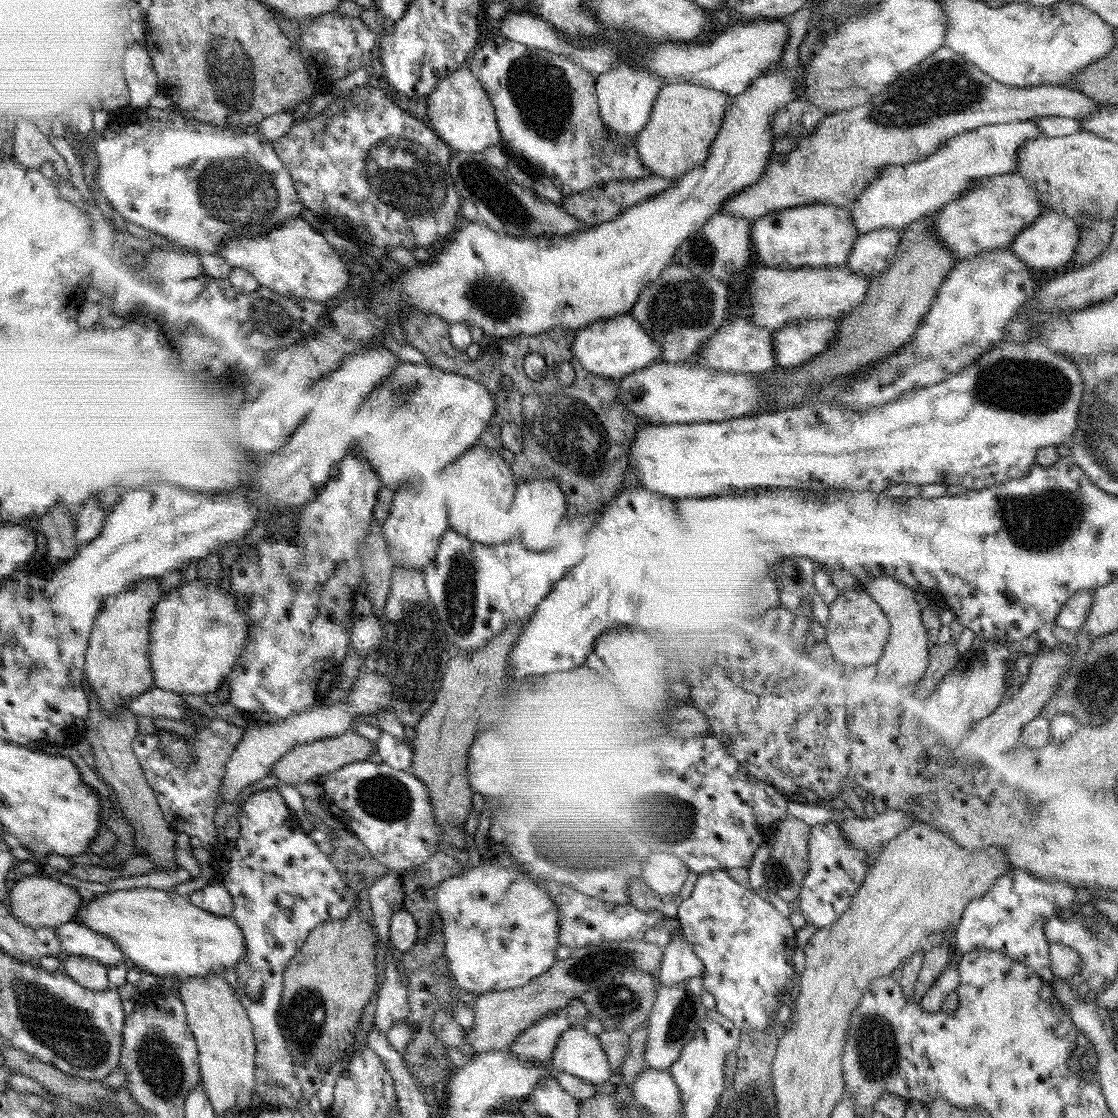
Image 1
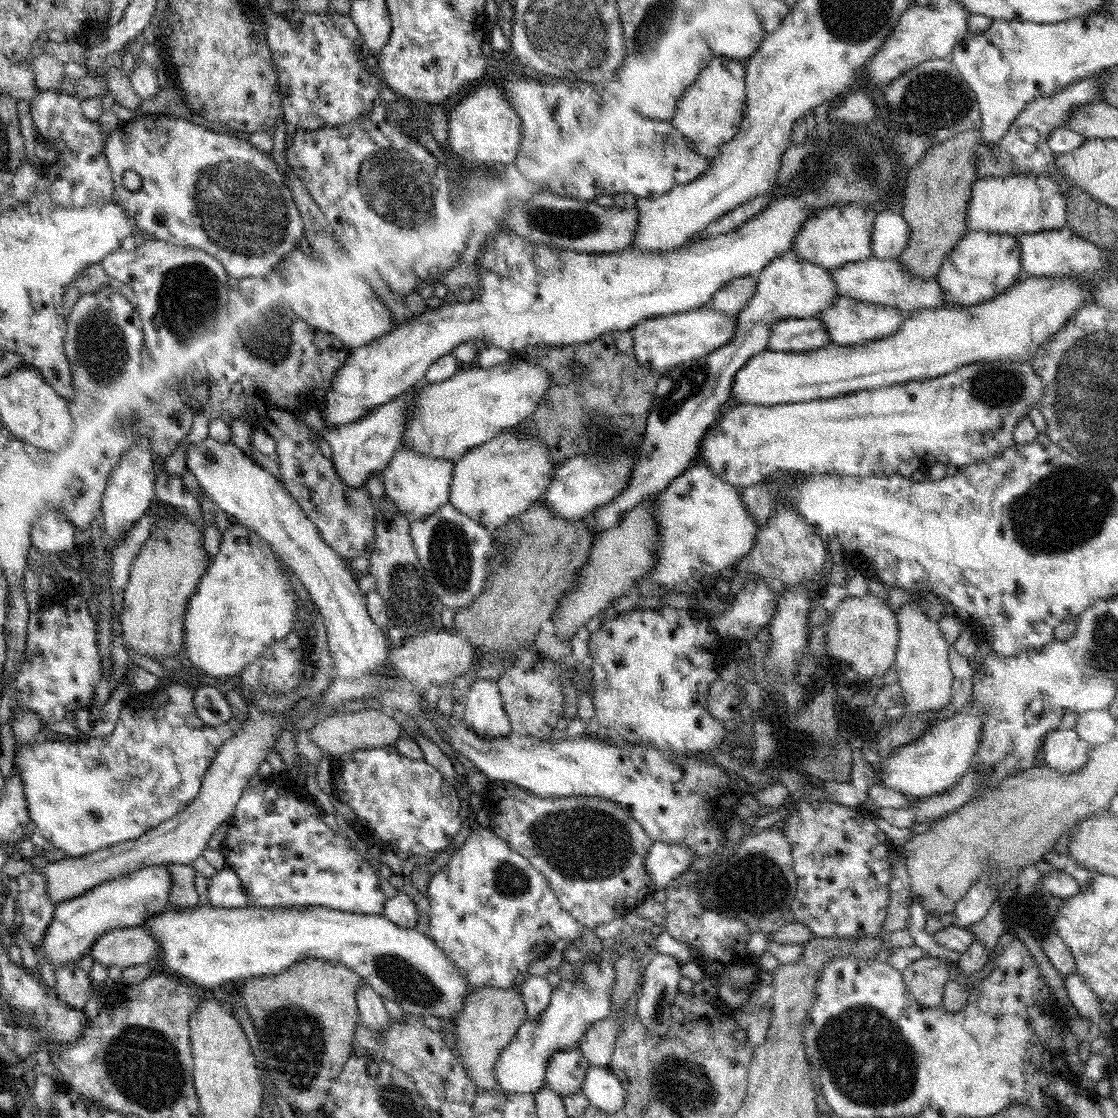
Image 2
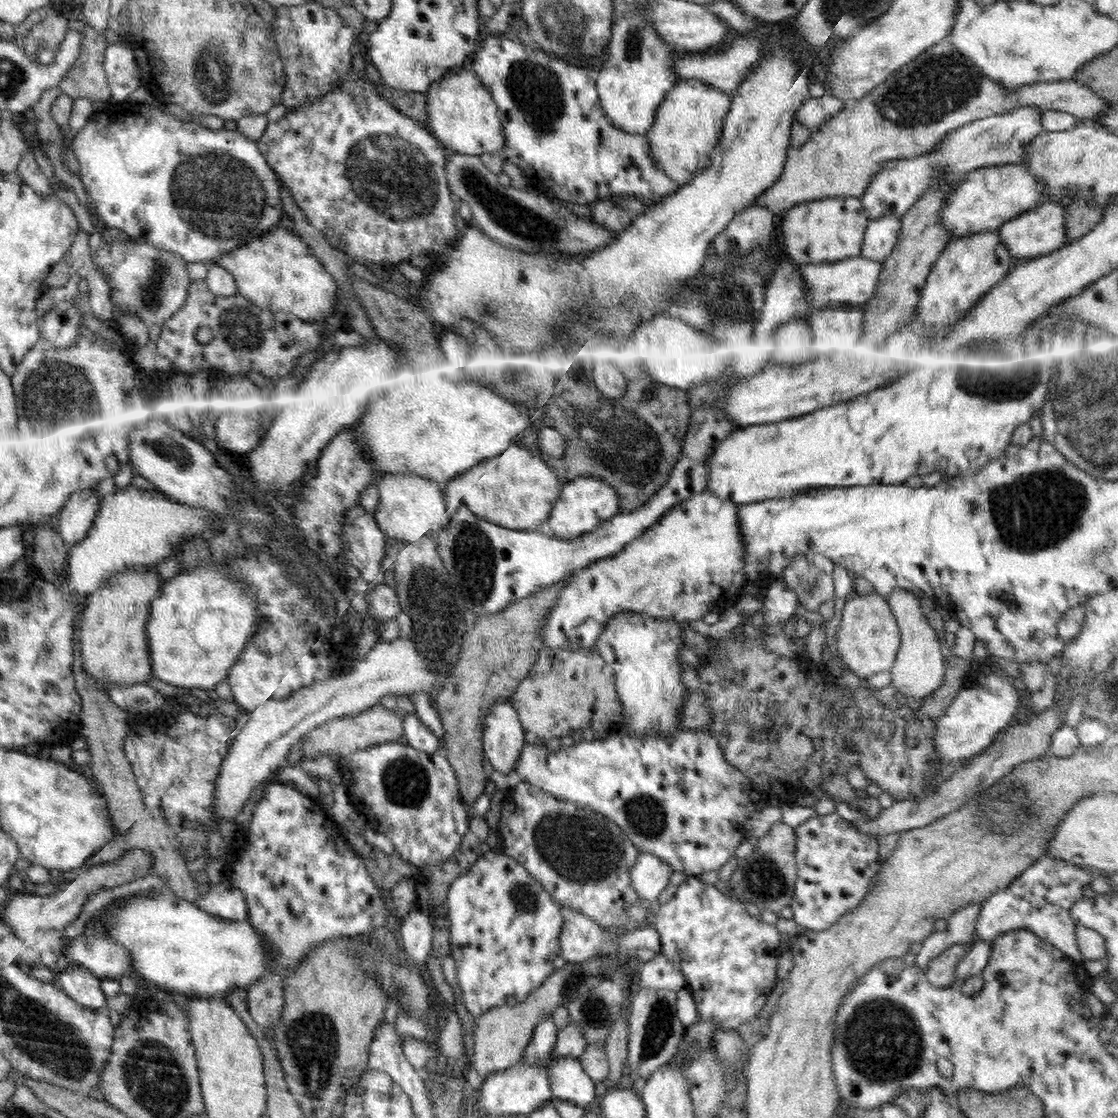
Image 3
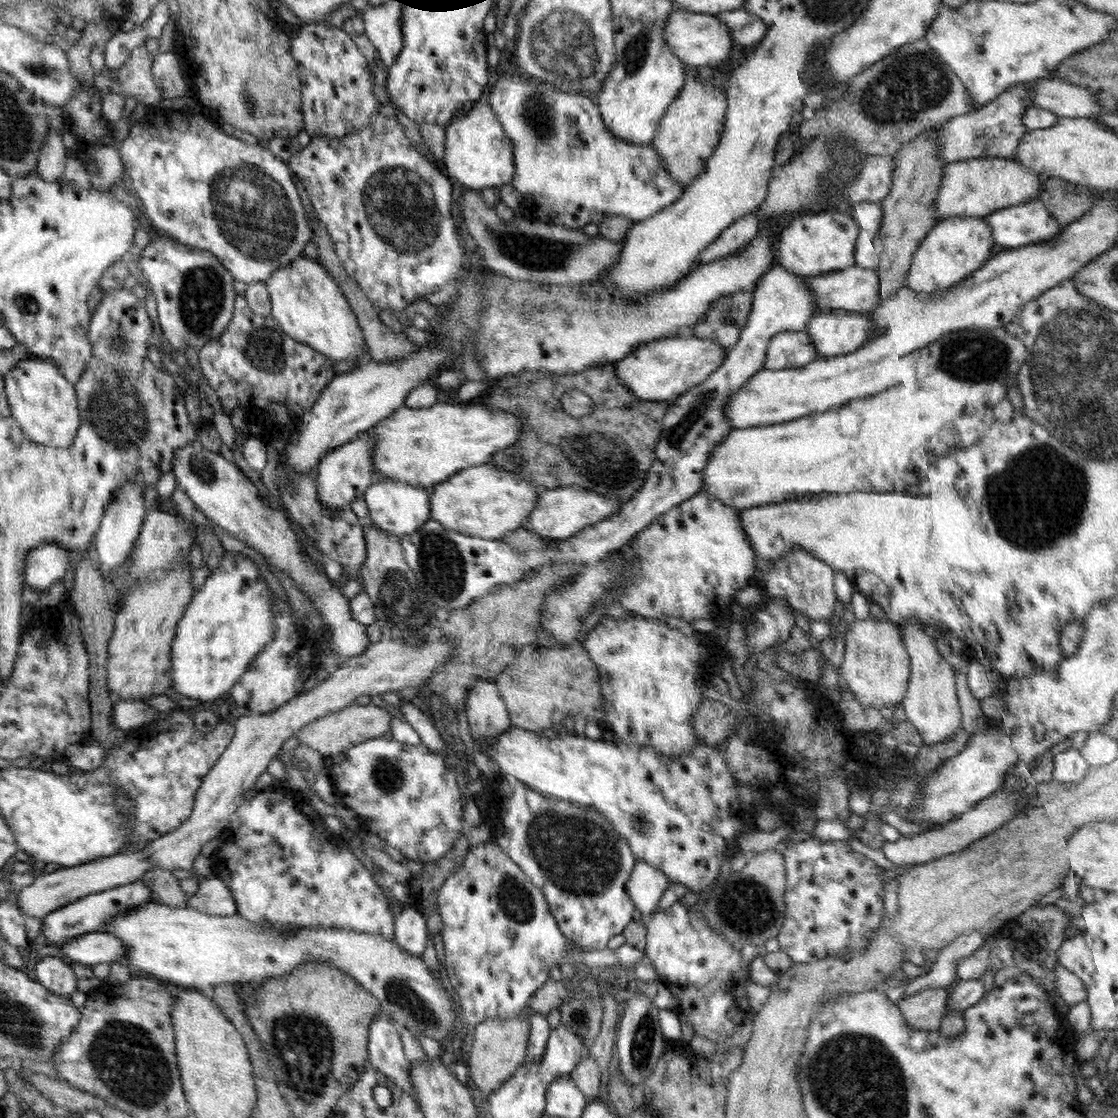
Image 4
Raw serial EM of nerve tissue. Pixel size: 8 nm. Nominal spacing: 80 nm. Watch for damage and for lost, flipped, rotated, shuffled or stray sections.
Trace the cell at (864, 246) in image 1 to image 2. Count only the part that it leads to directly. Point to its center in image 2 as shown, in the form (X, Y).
(891, 232)

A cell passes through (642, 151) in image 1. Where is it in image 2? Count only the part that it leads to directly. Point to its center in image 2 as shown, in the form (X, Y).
(711, 111)

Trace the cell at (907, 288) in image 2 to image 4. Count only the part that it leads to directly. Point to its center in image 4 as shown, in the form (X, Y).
(854, 288)

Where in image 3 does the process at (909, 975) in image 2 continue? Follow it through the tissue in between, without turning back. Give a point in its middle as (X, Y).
(941, 972)

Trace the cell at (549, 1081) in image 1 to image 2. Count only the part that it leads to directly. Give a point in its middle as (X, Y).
(551, 1113)

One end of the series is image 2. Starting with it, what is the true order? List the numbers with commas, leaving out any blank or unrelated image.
2, 4, 3, 1

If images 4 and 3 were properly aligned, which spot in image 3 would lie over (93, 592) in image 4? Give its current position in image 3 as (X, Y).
(62, 568)

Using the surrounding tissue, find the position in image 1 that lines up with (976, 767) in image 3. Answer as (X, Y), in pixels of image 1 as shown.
(962, 766)

